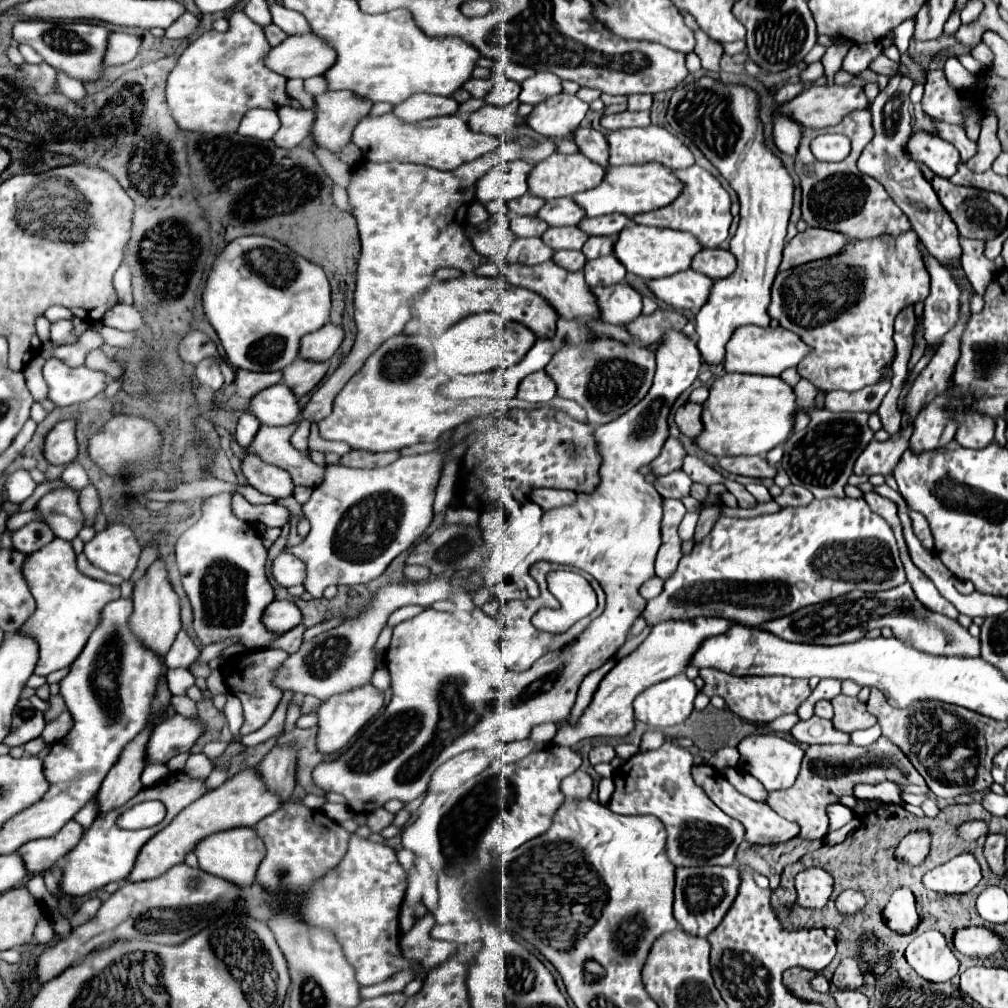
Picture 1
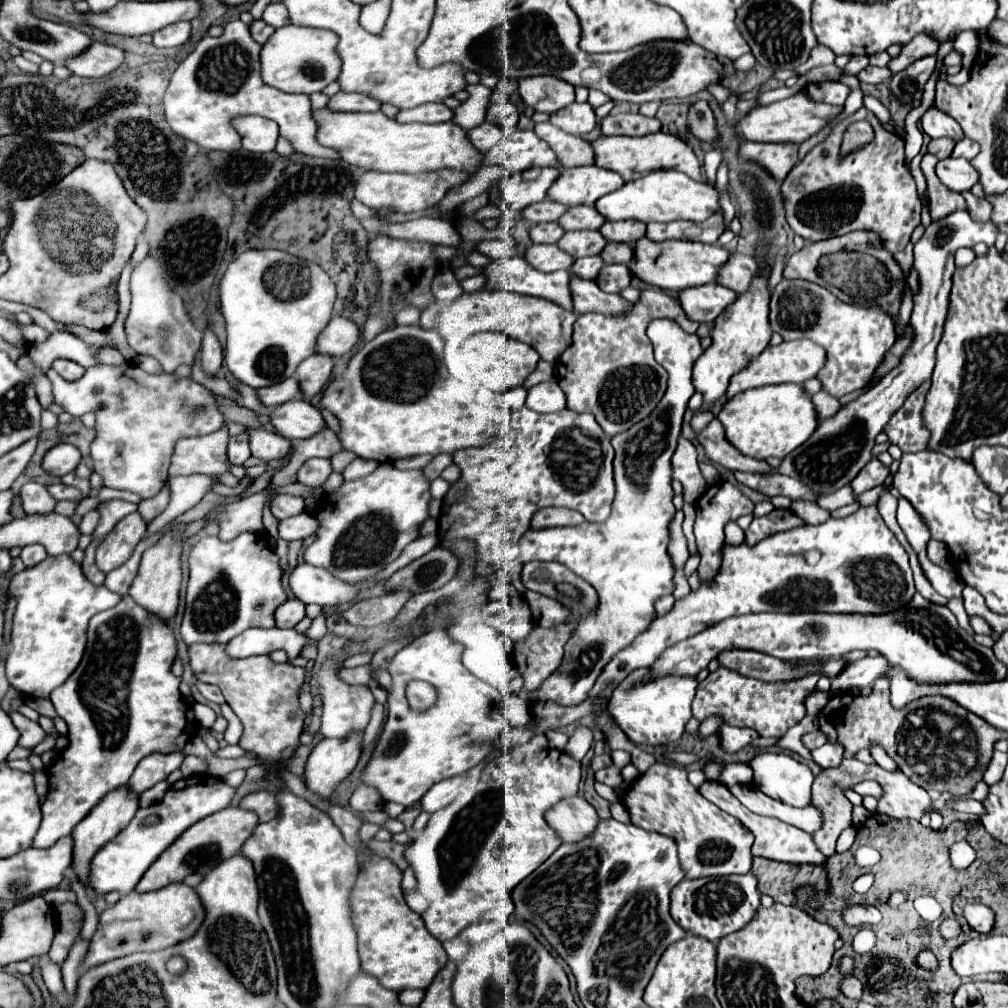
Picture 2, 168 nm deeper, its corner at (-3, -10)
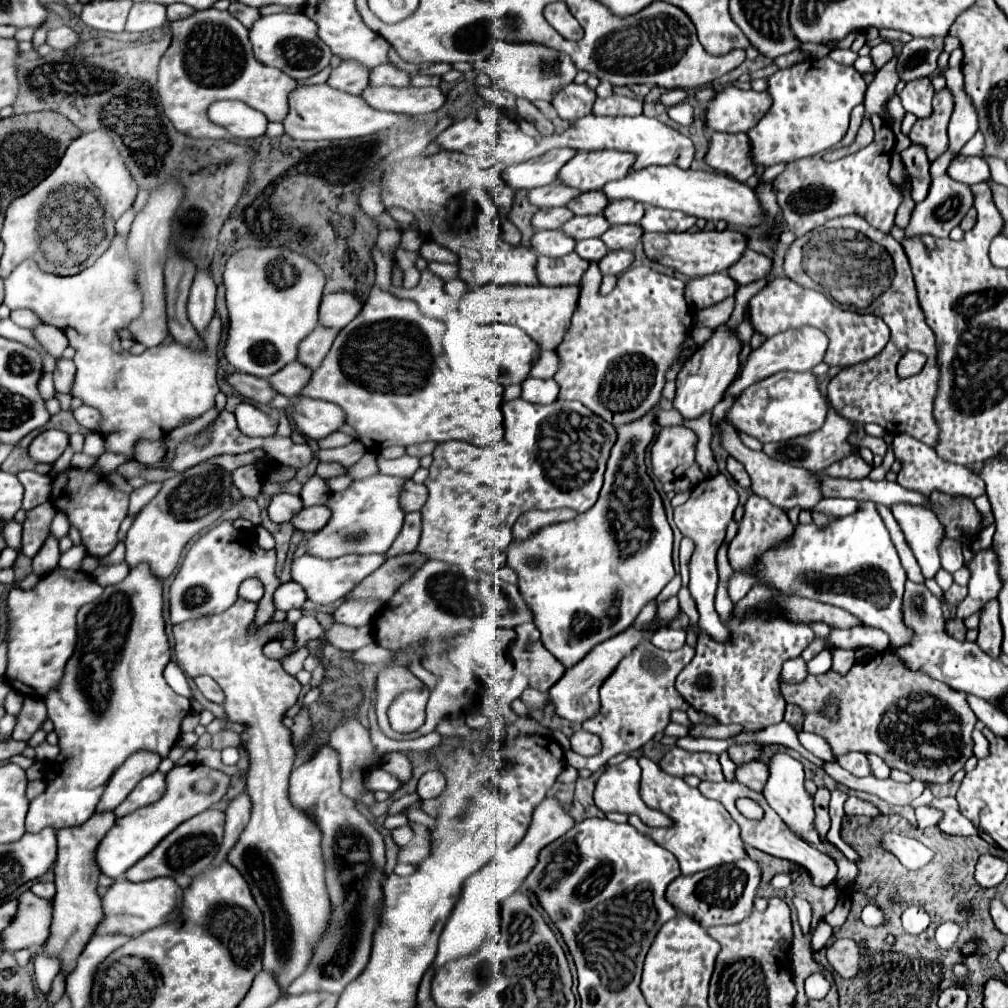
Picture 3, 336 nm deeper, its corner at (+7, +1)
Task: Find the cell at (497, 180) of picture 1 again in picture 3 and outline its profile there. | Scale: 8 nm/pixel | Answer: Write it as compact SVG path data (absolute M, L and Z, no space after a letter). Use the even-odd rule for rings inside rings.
M555 148L555 150L549 150L533 160L527 160L519 166L513 166L509 168L503 178L505 182L515 188L515 190L531 190L531 188L537 188L537 186L545 186L545 184L551 184L555 182L559 176L559 170L577 154L575 148Z

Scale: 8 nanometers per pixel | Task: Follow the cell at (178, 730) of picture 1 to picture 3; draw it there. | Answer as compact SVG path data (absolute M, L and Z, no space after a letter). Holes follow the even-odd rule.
M135 752L133 756L129 756L129 760L125 760L125 764L109 780L95 812L115 810L129 796L129 792L137 786L139 780L157 770L159 762L161 758L153 756L153 752Z

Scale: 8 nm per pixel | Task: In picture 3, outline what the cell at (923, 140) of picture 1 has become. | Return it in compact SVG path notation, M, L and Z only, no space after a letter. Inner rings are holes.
M957 156L949 166L949 176L965 184L979 184L979 182L987 182L991 178L991 172L983 158Z

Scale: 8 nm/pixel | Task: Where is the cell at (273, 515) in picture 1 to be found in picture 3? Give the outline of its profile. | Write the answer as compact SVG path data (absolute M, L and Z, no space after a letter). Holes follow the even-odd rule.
M311 506L311 508L303 508L303 512L297 514L291 524L303 532L317 532L329 522L329 518L331 518L331 510L327 506Z

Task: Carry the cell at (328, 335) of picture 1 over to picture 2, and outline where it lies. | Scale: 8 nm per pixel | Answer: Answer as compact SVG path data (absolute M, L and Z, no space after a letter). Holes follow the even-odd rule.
M333 315L329 325L321 331L317 339L317 353L329 357L341 357L353 351L357 341L359 341L359 329L355 327L355 323L351 323L345 317Z

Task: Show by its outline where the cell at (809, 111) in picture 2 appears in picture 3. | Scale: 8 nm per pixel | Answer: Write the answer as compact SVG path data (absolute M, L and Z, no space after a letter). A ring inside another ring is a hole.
M727 86L705 110L705 128L713 132L747 132L769 110L769 94Z

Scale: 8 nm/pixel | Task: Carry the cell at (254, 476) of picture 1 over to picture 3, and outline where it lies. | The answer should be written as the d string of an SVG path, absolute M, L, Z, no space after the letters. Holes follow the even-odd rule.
M281 492L281 494L273 496L273 500L269 504L269 518L275 524L285 524L285 522L291 522L293 516L297 512L301 512L301 508L303 508L303 502L299 496Z

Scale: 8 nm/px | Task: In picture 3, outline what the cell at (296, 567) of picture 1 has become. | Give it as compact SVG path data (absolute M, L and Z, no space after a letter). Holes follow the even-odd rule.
M303 554L301 558L293 560L293 568L291 568L291 576L295 582L299 582L305 592L307 598L313 600L315 604L331 604L341 600L345 594L349 594L363 578L367 578L369 574L373 574L381 564L385 562L385 556L377 556L377 554L345 554L341 558L319 558L319 556L311 556L311 554Z

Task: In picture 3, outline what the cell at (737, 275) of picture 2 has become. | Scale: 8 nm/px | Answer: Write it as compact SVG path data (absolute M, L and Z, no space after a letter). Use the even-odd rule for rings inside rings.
M749 250L741 258L741 264L733 264L733 268L729 268L729 276L733 280L737 280L741 286L745 286L745 284L769 278L771 270L773 270L773 260L771 258Z

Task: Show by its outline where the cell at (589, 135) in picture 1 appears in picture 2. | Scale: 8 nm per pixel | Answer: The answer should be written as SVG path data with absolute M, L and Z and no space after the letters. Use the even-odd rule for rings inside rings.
M537 123L535 133L551 145L551 149L559 155L563 167L579 167L595 163L595 151L589 141L567 135L551 123Z

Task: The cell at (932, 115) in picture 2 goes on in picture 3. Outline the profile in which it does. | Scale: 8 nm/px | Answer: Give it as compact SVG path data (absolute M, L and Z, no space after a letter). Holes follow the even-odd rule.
M929 78L907 82L905 88L899 92L901 104L907 112L915 114L917 118L929 116L931 112L931 98L933 98L933 86Z

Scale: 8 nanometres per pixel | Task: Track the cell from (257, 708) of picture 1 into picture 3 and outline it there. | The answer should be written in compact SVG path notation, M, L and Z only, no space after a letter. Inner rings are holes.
M239 598L231 608L227 608L221 614L211 614L205 618L195 618L189 622L181 622L173 626L175 636L175 658L177 666L189 676L211 676L225 692L225 712L231 722L243 724L247 730L241 734L243 746L249 752L251 764L247 770L247 794L251 798L251 820L241 834L241 840L229 852L227 862L233 864L243 878L247 880L251 894L261 908L265 916L265 948L263 948L263 968L269 968L277 976L277 982L287 988L297 976L301 976L301 970L309 962L309 956L313 956L313 944L317 942L317 936L325 928L325 920L329 920L329 896L325 888L325 870L321 864L321 830L309 816L303 812L297 812L291 806L289 794L287 794L287 782L291 774L291 766L295 760L295 748L291 746L291 732L283 726L283 716L287 708L291 708L301 692L301 684L297 678L289 676L279 660L271 660L263 654L263 646L282 636L282 641L294 641L295 628L287 622L267 622L263 626L257 626L255 630L249 630L249 626L255 622L257 602L249 602Z

